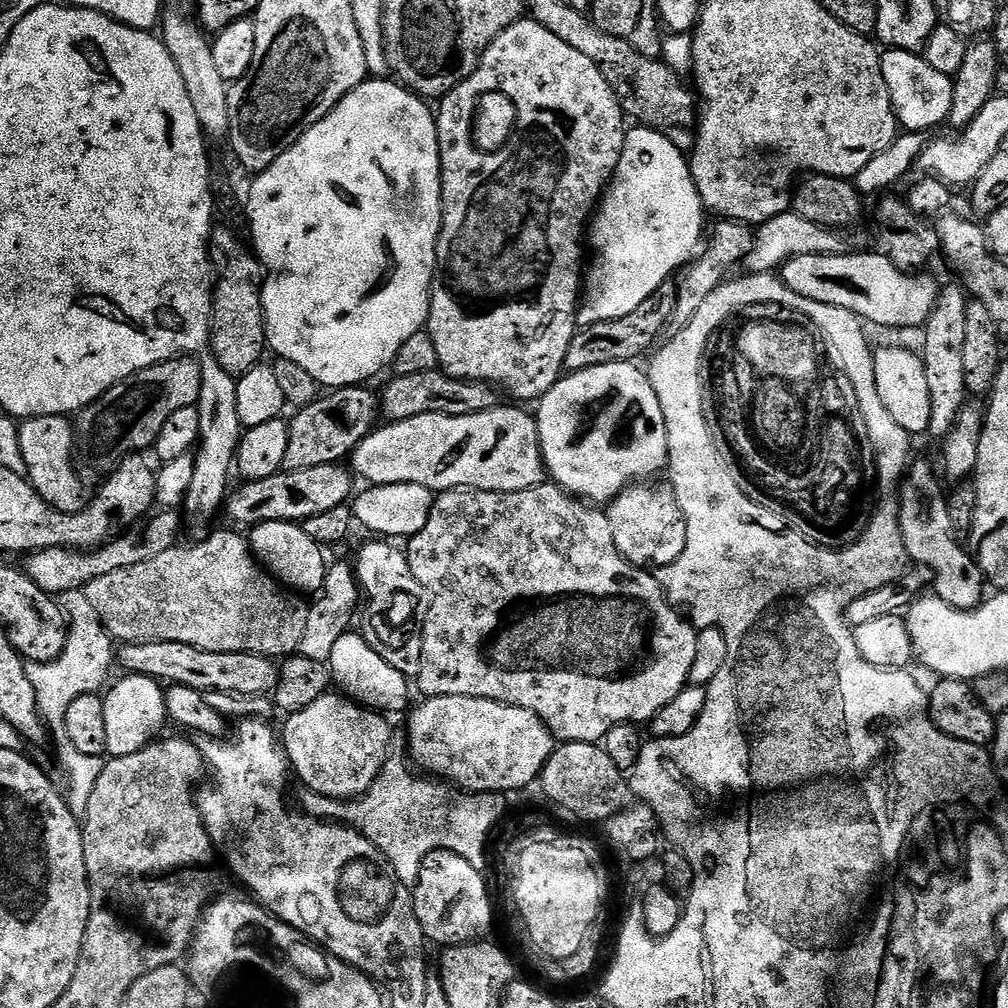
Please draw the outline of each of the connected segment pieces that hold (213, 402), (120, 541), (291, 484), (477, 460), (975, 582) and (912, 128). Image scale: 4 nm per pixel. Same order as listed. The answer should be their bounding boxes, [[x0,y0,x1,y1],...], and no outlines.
[[182,359,242,542],[26,510,182,598],[226,463,353,530],[350,406,546,493],[898,459,986,608],[880,48,953,132]]

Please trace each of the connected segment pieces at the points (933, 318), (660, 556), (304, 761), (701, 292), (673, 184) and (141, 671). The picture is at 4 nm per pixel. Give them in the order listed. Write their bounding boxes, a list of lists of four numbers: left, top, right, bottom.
[[922,282,966,438],[606,482,685,570],[282,694,392,800],[667,219,756,333],[578,126,706,325],[114,642,280,696]]

